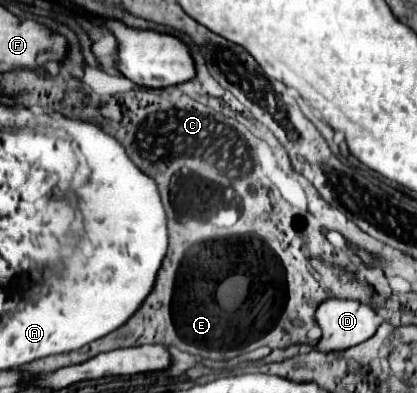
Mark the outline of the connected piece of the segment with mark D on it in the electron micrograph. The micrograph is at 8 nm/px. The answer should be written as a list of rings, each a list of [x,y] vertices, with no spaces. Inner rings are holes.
[[[330,298],[318,306],[316,322],[322,328],[320,350],[330,352],[368,340],[376,332],[380,318],[370,304],[360,300]]]

